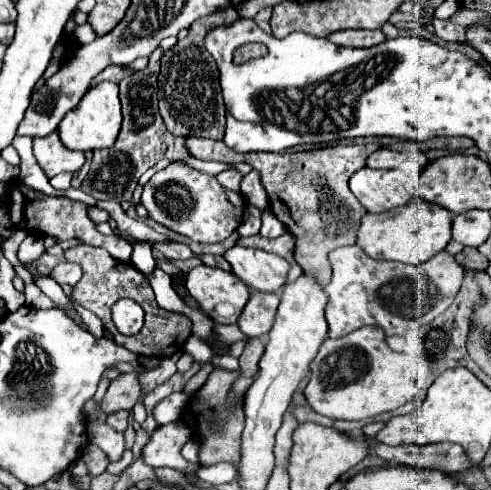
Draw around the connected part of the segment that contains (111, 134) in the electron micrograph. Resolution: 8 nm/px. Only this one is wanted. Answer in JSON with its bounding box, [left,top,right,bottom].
[58,82,122,152]

